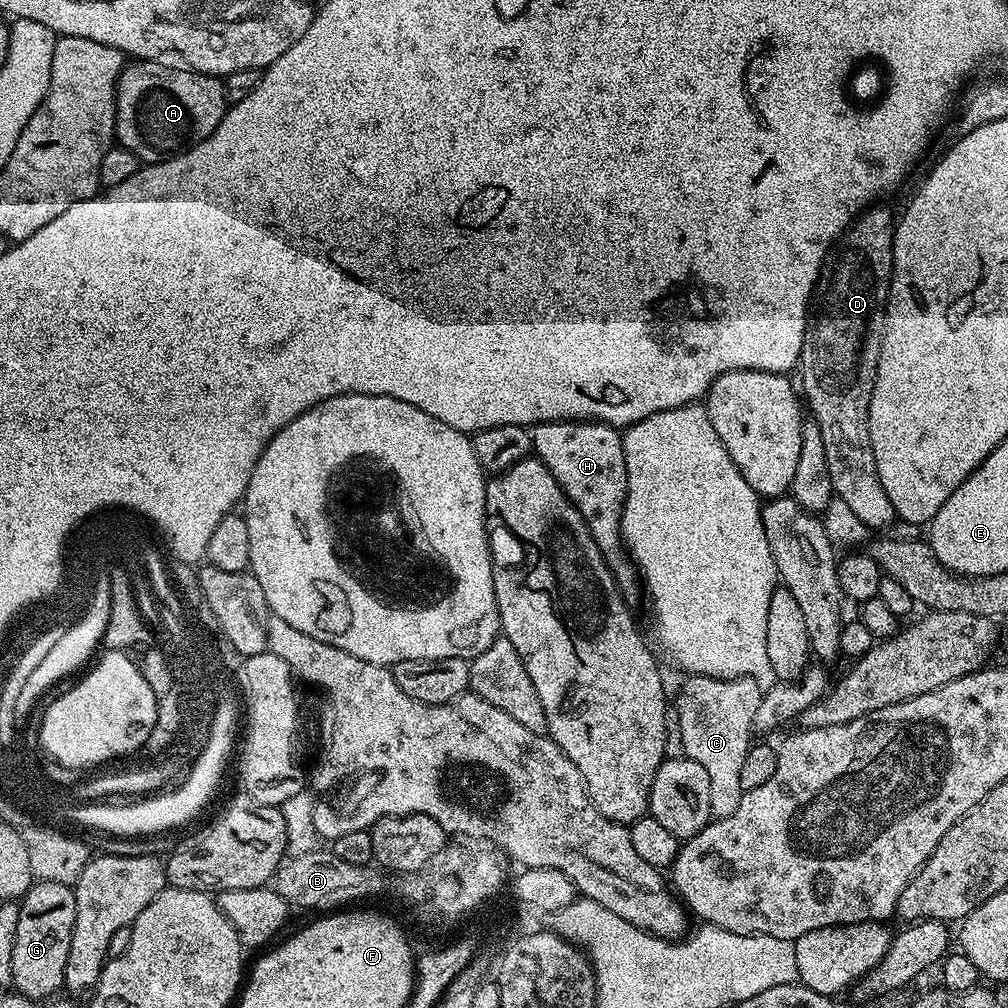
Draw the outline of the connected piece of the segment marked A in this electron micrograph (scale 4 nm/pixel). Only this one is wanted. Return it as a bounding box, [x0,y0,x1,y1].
[115,60,229,164]

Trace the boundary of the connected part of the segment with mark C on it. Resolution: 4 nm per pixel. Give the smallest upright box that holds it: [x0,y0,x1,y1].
[674,675,762,817]

